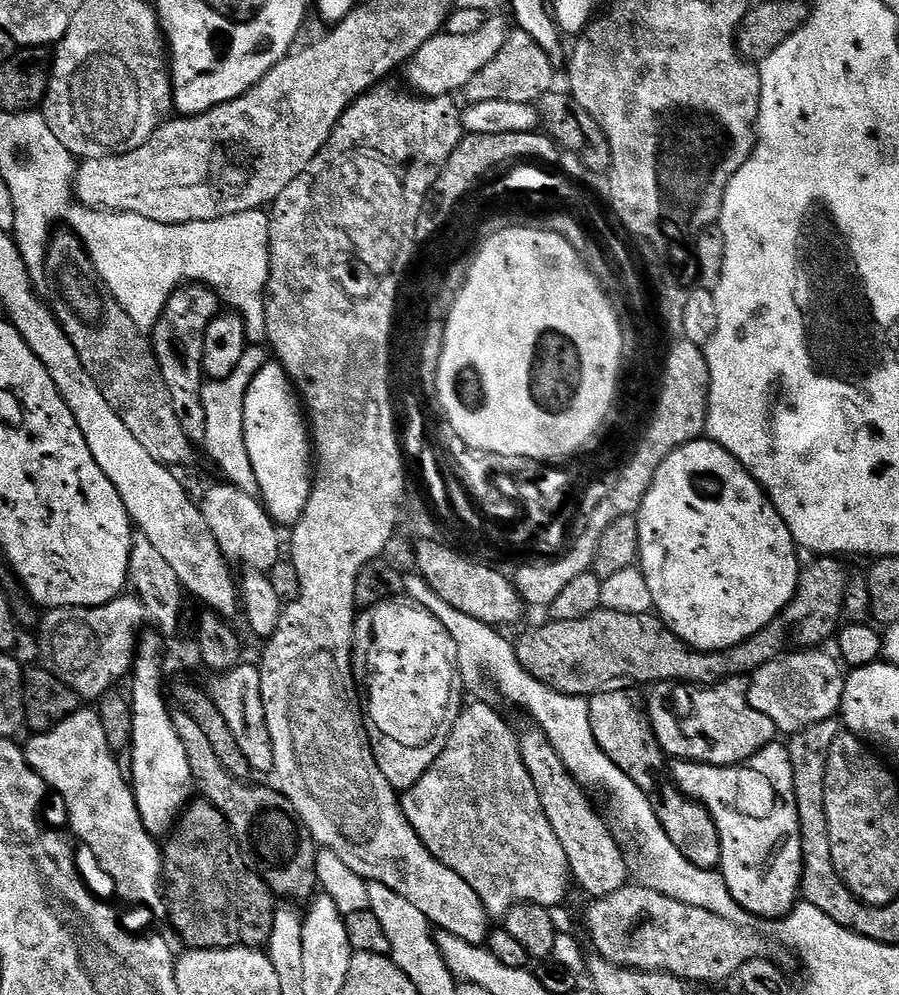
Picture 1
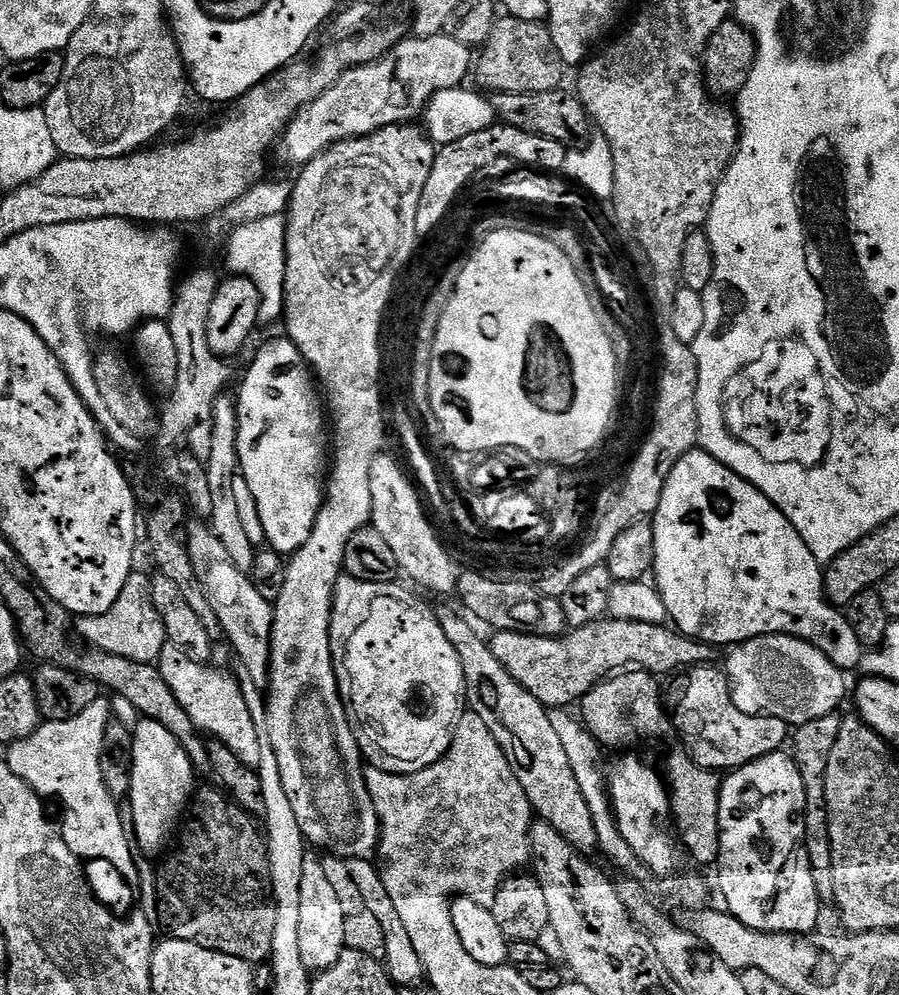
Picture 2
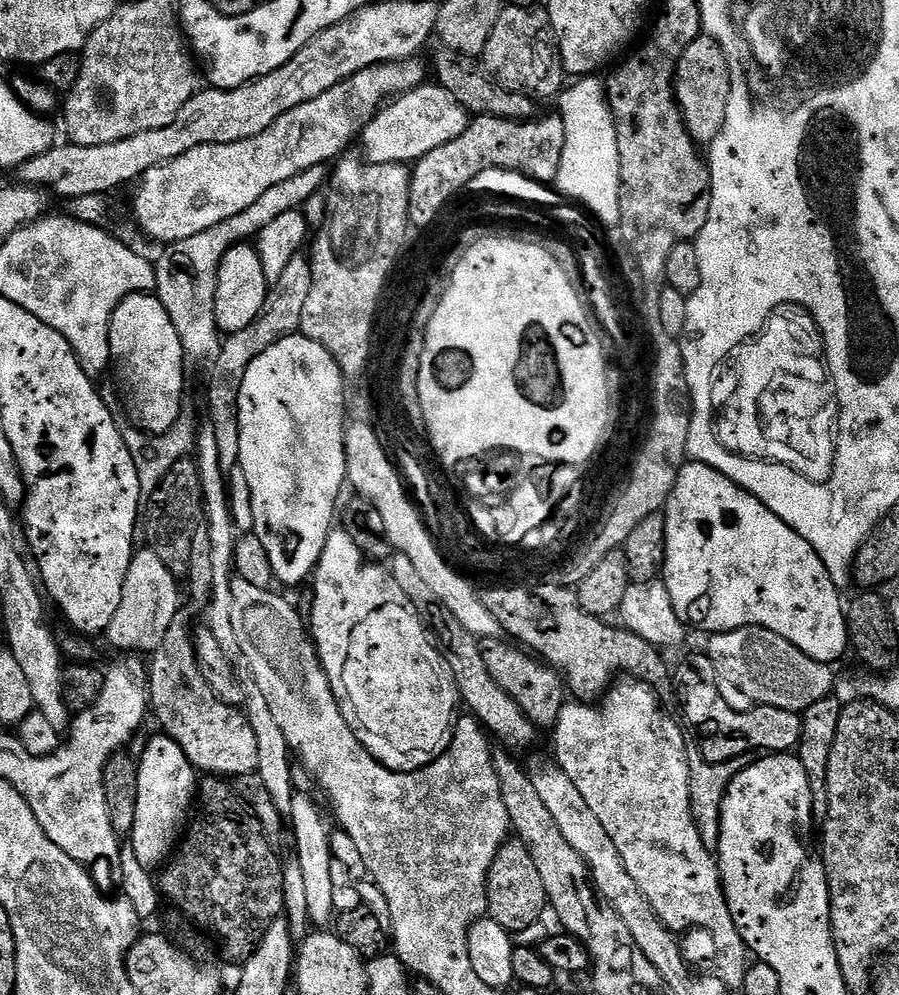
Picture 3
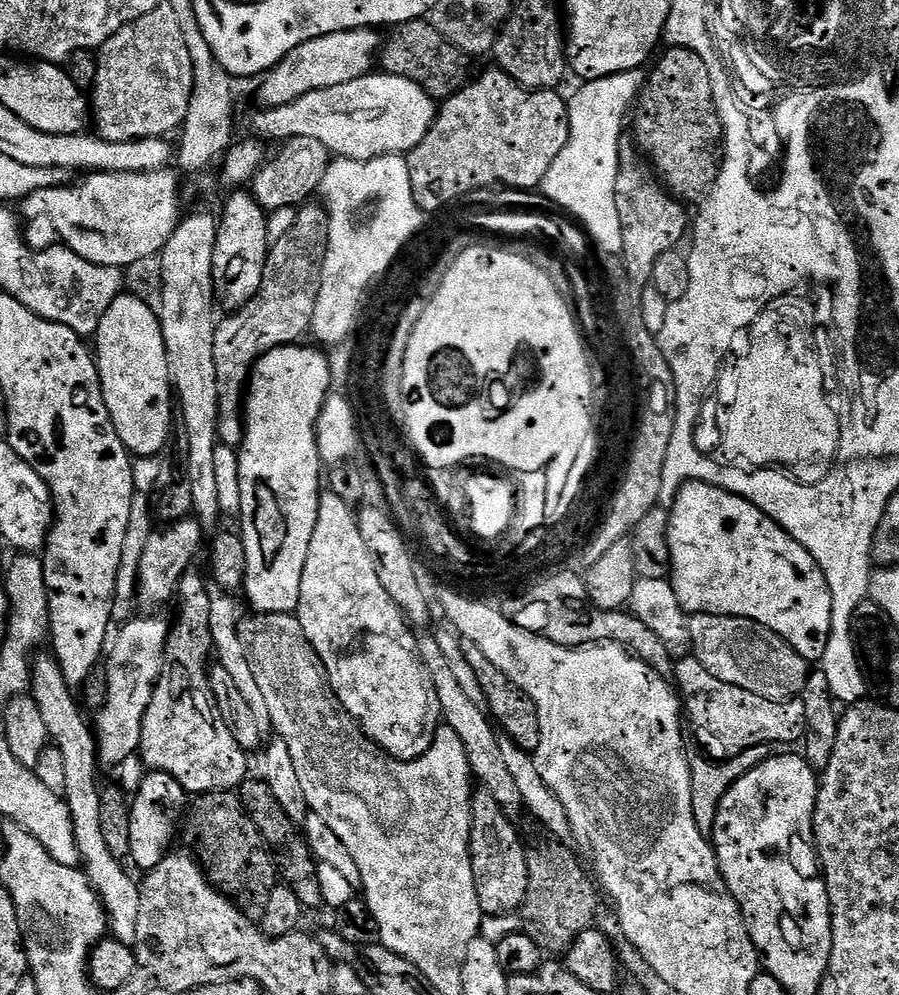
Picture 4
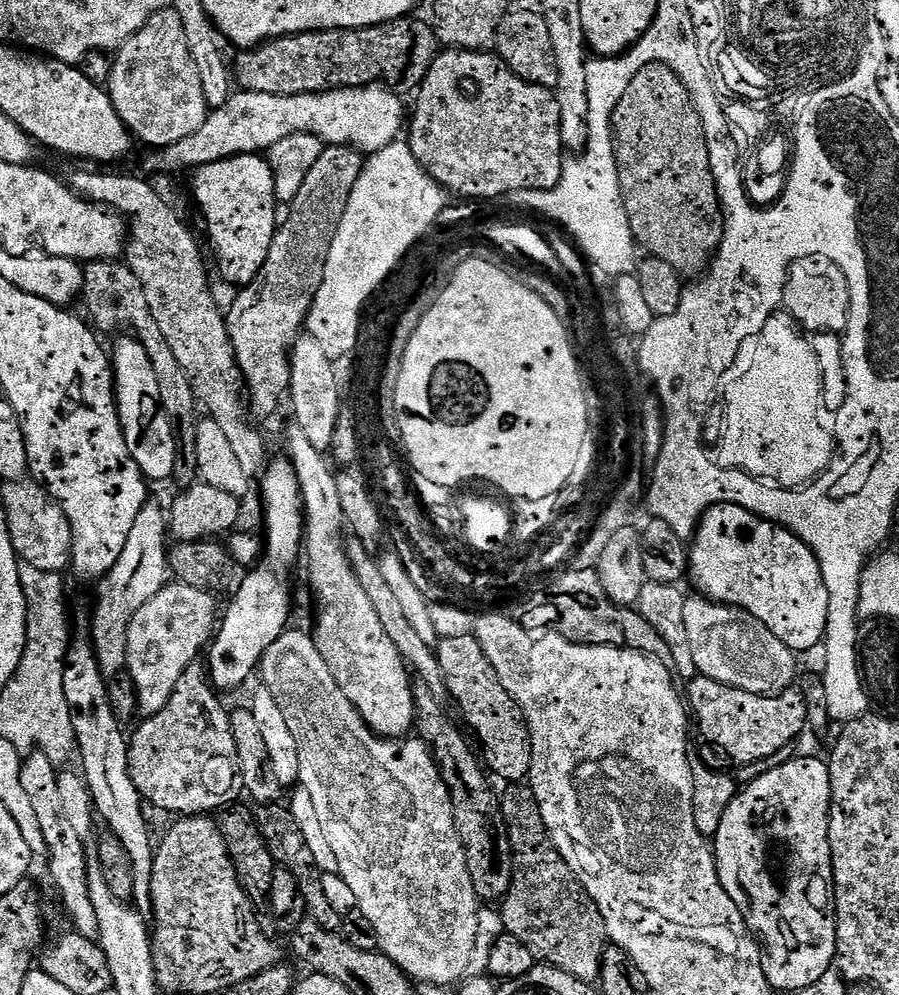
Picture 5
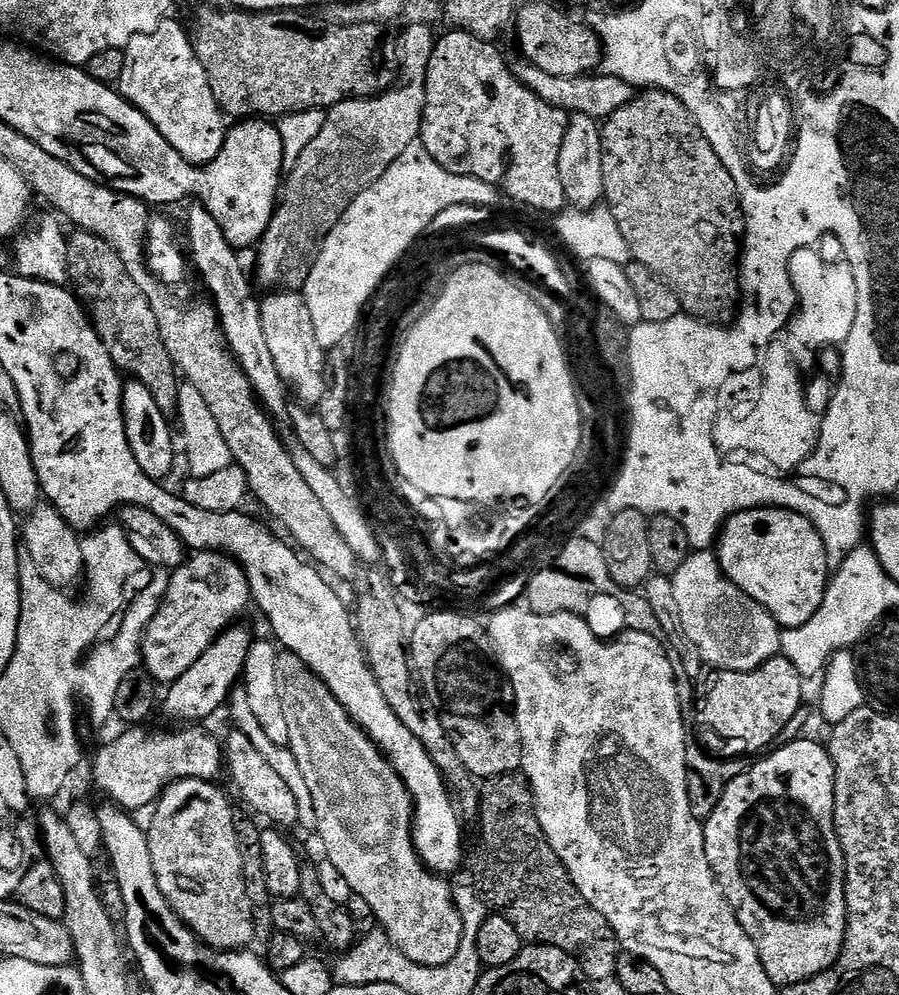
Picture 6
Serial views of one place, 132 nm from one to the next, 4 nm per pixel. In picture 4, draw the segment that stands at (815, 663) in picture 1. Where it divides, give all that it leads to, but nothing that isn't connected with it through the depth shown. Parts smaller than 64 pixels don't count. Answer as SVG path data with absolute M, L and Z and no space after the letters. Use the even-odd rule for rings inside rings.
M695 614L689 619L688 633L692 638L691 651L700 659L702 666L714 674L714 678L722 678L722 682L730 686L750 690L750 694L771 700L803 697L810 675L809 661L774 634L774 630L750 618Z

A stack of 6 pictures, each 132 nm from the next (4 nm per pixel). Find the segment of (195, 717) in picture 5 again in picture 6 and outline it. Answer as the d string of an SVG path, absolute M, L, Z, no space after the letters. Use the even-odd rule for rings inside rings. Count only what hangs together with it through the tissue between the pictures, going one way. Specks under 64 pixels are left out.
M132 726L121 734L117 740L112 740L96 756L92 764L92 776L96 784L105 792L107 799L117 808L134 813L142 806L155 804L163 796L166 789L177 780L210 780L215 781L216 775L222 772L226 761L224 750L219 739L215 740L208 732L203 732L200 726L184 726L180 732L151 732L148 726Z

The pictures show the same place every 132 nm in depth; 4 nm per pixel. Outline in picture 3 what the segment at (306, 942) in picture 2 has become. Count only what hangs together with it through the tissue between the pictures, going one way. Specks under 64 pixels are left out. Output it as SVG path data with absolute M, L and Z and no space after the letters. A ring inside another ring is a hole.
M297 791L290 802L290 810L286 813L290 821L290 838L296 842L294 859L302 866L302 879L306 882L306 910L309 921L316 926L328 926L337 915L334 906L334 884L330 882L330 866L332 865L332 832L320 813L320 808L307 796Z

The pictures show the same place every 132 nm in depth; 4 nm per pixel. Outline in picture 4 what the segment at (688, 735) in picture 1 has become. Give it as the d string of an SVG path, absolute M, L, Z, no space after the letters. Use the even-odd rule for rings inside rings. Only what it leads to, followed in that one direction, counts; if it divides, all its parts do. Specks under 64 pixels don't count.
M695 654L681 655L675 661L675 668L674 684L682 693L687 719L688 716L692 719L692 732L711 759L717 762L731 760L732 757L763 744L799 745L807 737L808 719L803 699L771 700L750 694L750 690L730 686L722 682L722 678L714 678L714 674L710 674L710 670L702 666Z

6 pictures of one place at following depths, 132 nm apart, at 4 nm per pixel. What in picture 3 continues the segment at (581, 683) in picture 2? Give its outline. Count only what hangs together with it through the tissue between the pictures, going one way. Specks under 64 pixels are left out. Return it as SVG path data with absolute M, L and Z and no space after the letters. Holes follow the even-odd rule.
M500 638L494 640L480 640L480 653L486 662L486 666L490 670L490 674L496 679L498 686L502 686L506 690L506 694L510 694L510 698L514 698L514 702L518 702L518 706L524 711L524 717L526 717L536 729L555 729L556 720L560 716L560 710L566 703L566 684L559 671L551 666L545 666L545 668L543 668L542 665L535 664L535 662L524 653L527 651L521 650L511 643L508 643L509 645L503 644L502 641L503 639Z

